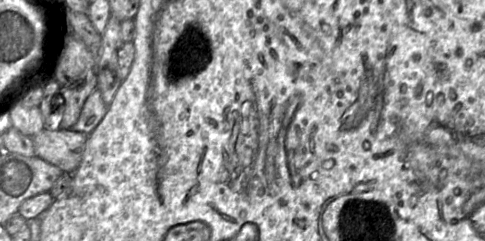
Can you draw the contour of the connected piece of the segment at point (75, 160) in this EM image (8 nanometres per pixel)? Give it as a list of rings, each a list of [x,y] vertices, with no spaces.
[[[43,129],[32,137],[35,156],[73,174],[82,162],[89,134]]]

